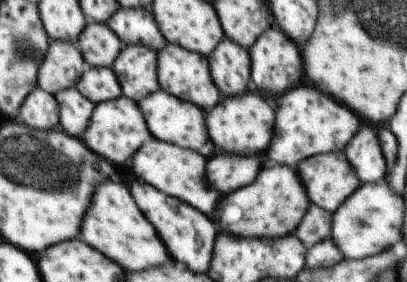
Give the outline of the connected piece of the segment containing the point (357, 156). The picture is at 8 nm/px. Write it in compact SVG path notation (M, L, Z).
M367 123L362 124L357 134L347 144L344 154L355 174L359 176L361 185L384 178L388 165L383 158L383 150L375 126L371 128Z

